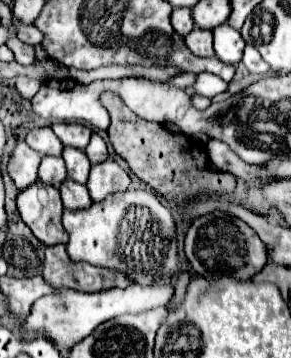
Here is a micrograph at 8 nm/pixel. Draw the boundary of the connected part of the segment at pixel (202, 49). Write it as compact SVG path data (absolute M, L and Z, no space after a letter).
M195 27L187 37L185 37L185 43L187 47L199 55L199 57L211 57L215 55L213 53L213 45L211 45L211 31L205 31L205 29L199 29Z

